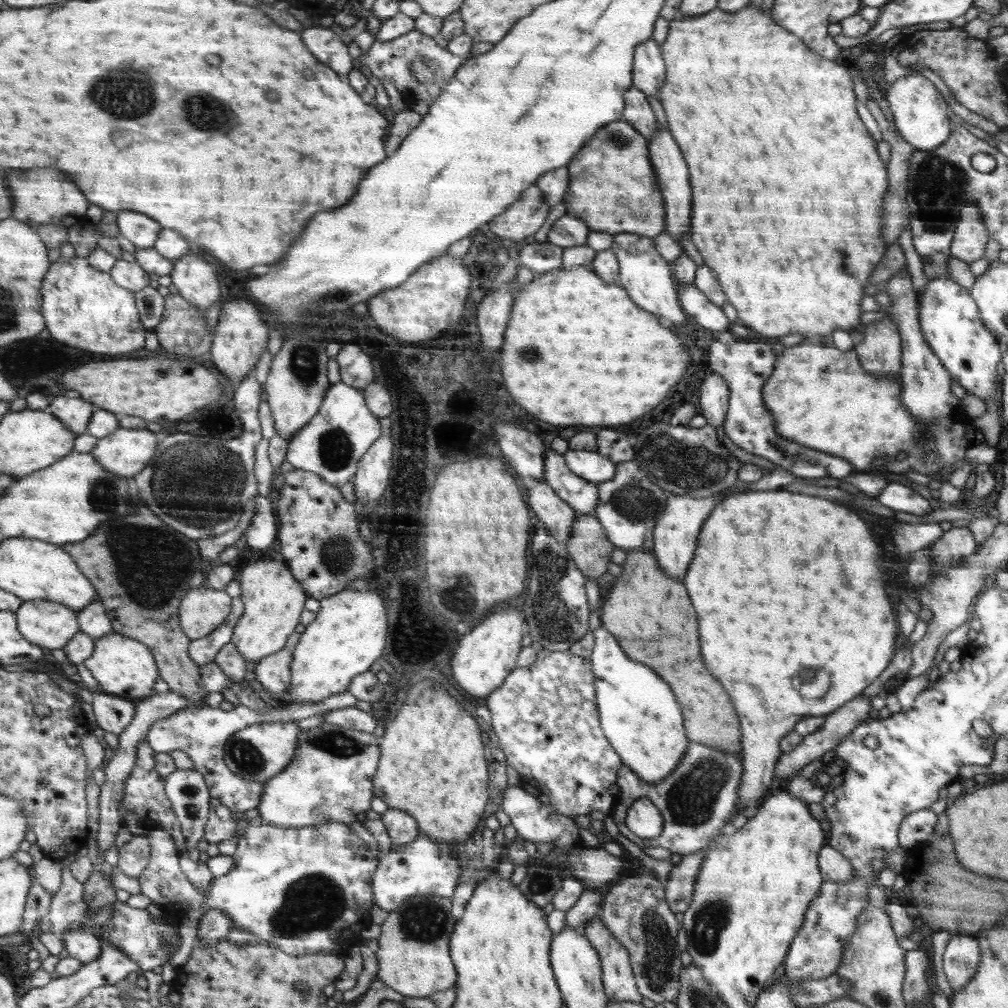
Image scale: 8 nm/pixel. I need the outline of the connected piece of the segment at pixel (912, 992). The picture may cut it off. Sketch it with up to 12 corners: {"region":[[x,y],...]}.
{"region":[[920,949],[904,956],[906,1004],[928,1003],[929,958]]}

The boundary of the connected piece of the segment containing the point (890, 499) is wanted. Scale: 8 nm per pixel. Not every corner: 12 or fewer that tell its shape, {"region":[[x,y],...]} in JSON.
{"region":[[888,483],[876,499],[894,511],[918,516],[933,510],[912,488]]}

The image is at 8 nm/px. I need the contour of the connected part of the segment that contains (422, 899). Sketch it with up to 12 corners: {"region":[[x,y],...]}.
{"region":[[412,895],[382,924],[376,978],[406,997],[455,986],[450,898]]}

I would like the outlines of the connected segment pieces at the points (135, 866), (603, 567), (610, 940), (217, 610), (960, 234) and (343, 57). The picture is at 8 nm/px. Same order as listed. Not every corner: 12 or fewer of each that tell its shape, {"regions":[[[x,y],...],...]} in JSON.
{"regions":[[[135,838],[120,849],[119,867],[141,878],[152,860],[152,840]],[[576,514],[565,544],[598,582],[614,546],[595,515]],[[598,915],[586,938],[600,954],[608,1002],[642,1002],[628,949]],[[192,588],[182,603],[181,625],[193,640],[228,620],[226,590]],[[965,207],[951,256],[971,265],[989,236],[980,209]],[[331,28],[304,30],[304,44],[320,62],[350,73],[348,45]]]}

